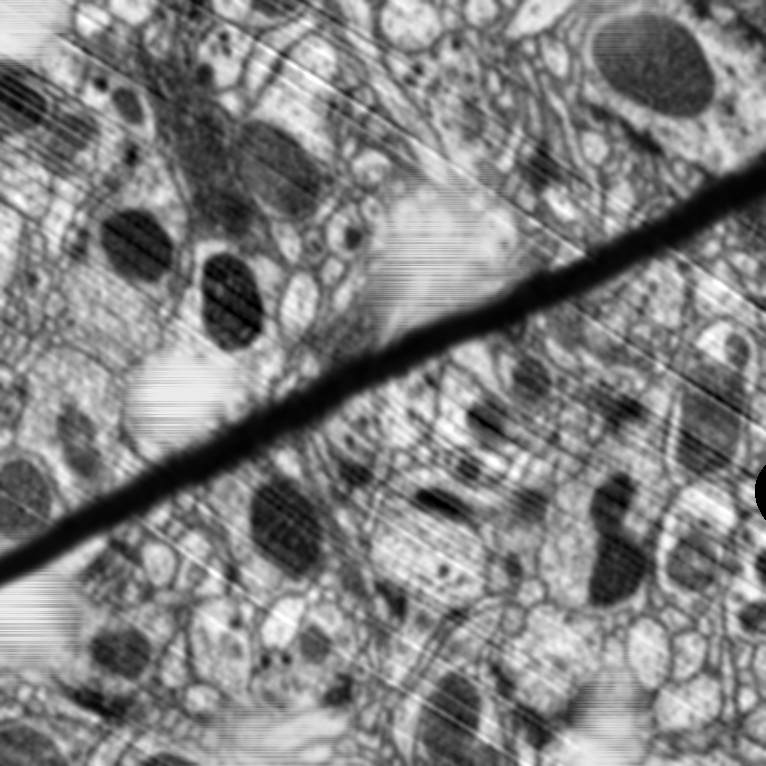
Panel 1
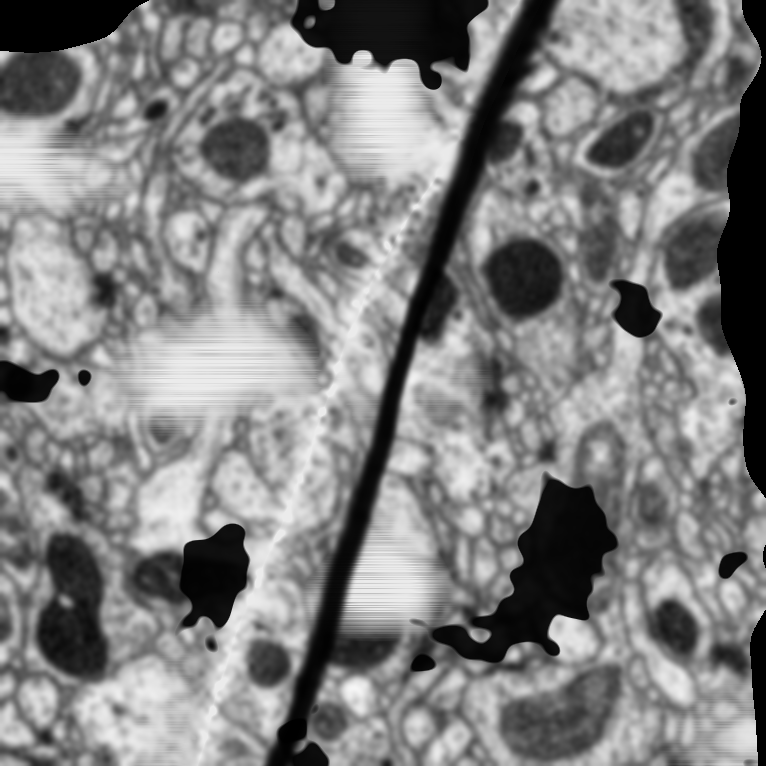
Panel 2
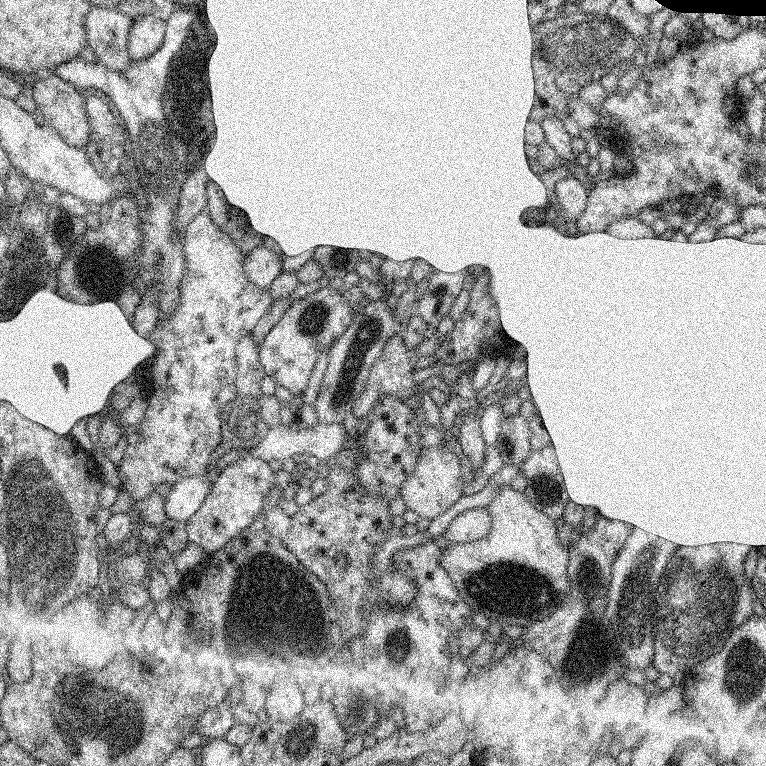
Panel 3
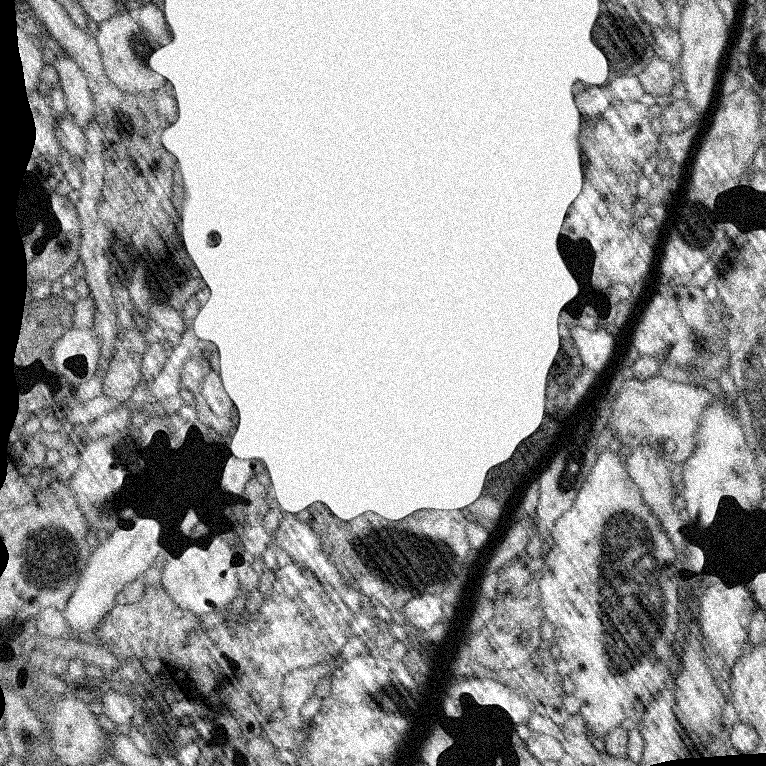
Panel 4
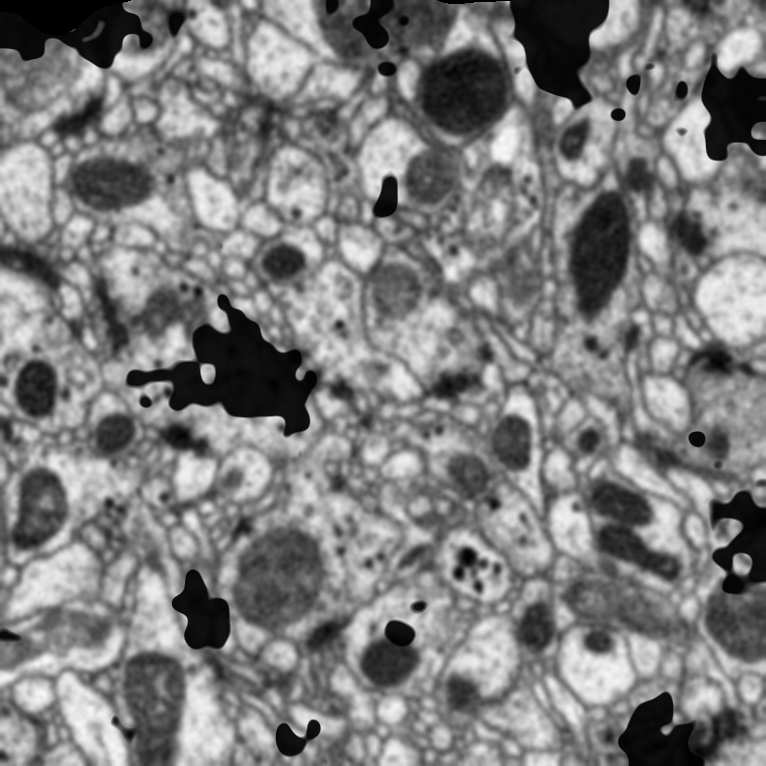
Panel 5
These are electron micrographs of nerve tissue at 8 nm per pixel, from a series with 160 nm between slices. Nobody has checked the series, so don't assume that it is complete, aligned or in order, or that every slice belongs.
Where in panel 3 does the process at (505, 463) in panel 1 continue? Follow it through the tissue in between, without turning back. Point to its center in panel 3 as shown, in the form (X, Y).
(472, 525)

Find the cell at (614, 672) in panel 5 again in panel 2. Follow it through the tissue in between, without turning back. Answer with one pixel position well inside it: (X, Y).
(568, 639)

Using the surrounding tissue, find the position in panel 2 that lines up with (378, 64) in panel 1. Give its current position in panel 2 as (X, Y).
(319, 103)

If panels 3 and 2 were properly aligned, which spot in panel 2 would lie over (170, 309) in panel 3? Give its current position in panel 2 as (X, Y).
(461, 315)

